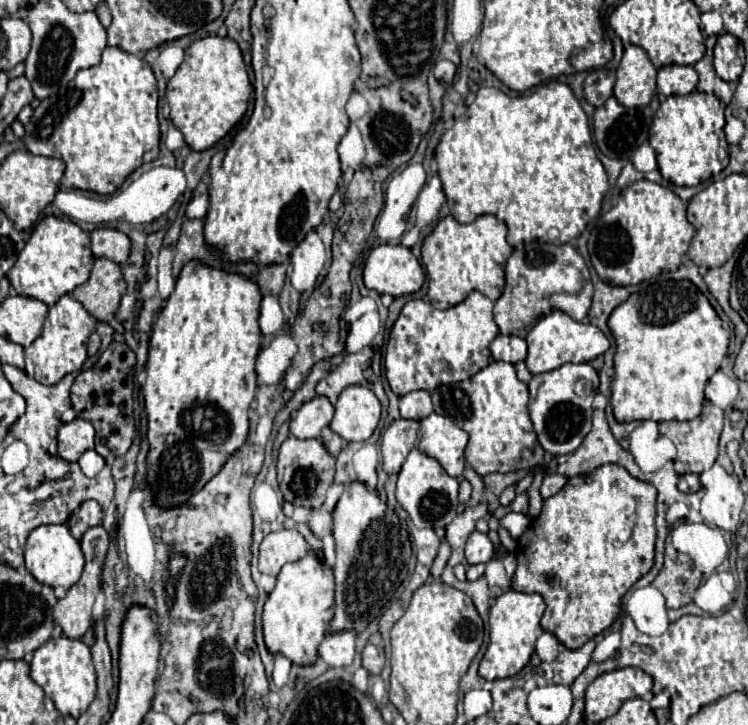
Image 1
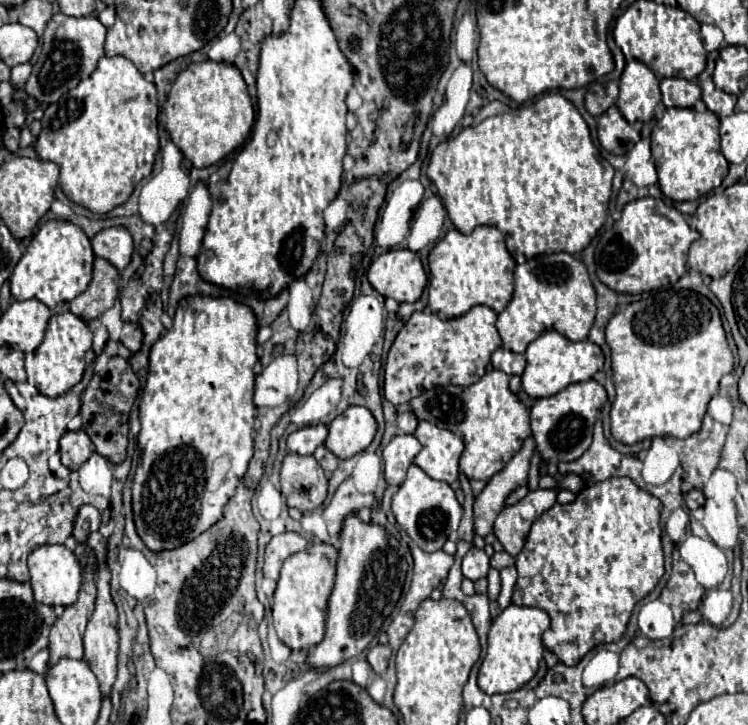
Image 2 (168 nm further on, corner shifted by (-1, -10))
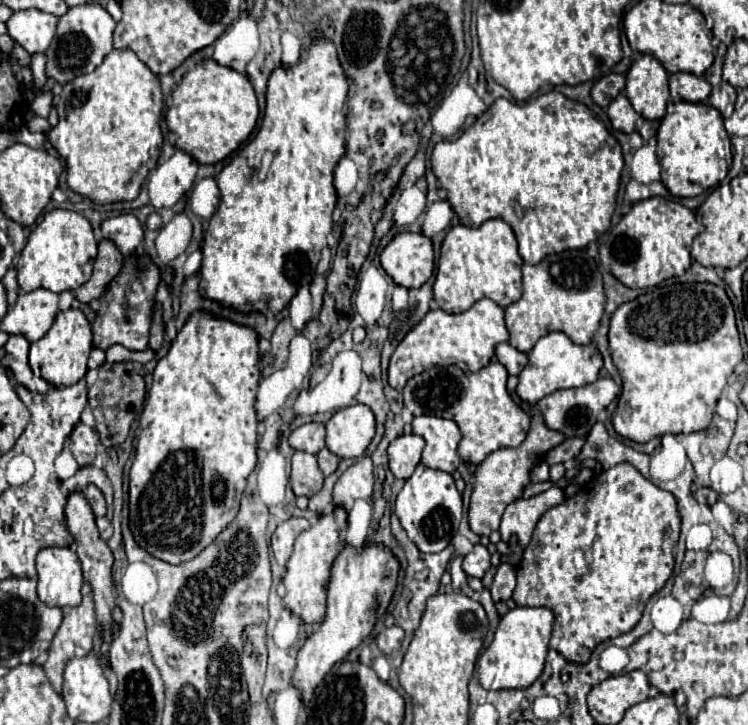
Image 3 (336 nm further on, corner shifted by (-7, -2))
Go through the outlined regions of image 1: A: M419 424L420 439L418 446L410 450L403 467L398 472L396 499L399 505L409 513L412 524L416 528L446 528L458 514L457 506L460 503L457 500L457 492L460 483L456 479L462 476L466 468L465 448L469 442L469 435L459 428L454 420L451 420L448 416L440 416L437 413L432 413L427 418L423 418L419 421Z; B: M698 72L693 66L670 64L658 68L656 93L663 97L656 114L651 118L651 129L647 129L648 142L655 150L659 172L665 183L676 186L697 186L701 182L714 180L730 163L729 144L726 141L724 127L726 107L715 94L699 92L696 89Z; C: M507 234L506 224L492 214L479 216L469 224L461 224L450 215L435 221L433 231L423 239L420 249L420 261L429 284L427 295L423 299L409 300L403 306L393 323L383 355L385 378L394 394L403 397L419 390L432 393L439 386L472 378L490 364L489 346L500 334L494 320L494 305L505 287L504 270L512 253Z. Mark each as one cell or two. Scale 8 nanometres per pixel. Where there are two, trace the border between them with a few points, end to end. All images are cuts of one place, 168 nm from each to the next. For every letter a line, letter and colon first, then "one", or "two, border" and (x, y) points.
A: two, border (416, 447), (433, 457), (451, 476), (456, 478)
B: two, border (695, 88), (688, 93), (671, 94), (663, 97)
C: two, border (424, 298), (437, 308), (445, 309), (459, 303), (472, 290), (478, 290), (494, 301)

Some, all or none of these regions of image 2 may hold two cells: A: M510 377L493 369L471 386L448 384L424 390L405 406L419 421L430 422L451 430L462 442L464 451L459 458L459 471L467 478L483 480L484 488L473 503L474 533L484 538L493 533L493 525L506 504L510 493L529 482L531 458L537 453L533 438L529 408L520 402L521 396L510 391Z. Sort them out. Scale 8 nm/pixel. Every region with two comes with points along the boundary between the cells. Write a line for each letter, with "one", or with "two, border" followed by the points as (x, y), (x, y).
A: two, border (531, 435), (521, 444), (507, 463), (485, 482)

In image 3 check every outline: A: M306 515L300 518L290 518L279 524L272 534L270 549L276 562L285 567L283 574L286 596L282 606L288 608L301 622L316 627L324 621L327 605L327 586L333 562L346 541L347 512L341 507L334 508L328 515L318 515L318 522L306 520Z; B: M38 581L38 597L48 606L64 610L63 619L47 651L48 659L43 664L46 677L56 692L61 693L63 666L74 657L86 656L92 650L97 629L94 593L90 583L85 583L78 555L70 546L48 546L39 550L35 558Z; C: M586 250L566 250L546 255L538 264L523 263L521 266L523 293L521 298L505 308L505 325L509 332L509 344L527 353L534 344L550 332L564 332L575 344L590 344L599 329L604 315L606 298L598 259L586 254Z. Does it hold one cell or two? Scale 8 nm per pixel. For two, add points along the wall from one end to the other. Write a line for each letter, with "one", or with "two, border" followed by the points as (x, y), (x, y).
A: two, border (312, 522), (310, 527), (302, 531), (293, 541), (292, 551), (285, 566)
B: two, border (85, 583), (80, 588), (80, 601), (64, 610)
C: one

